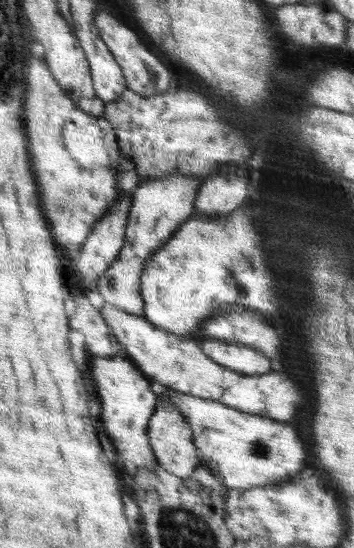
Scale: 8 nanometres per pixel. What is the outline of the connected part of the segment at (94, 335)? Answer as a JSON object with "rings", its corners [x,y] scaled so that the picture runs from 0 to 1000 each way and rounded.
{"rings":[[[226,529],[226,540],[209,544],[215,569],[195,580],[195,595],[237,609],[240,635],[260,651],[347,650],[350,642],[294,588],[277,562],[268,562]]]}

